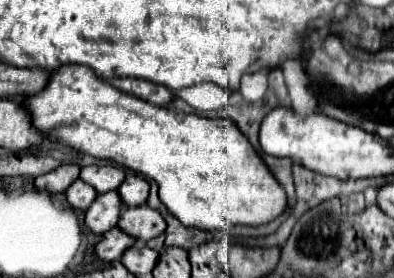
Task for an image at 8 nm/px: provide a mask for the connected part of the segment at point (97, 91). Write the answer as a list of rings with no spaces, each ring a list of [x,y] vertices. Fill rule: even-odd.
[[[62,65],[50,73],[50,83],[34,95],[22,95],[22,107],[30,113],[32,125],[50,139],[66,143],[70,149],[98,159],[116,161],[158,183],[158,195],[168,211],[188,227],[232,229],[234,225],[264,225],[278,217],[286,207],[286,193],[272,177],[250,141],[240,133],[232,119],[208,119],[186,115],[180,119],[172,109],[150,105],[134,95],[122,93],[98,79],[84,65]]]

